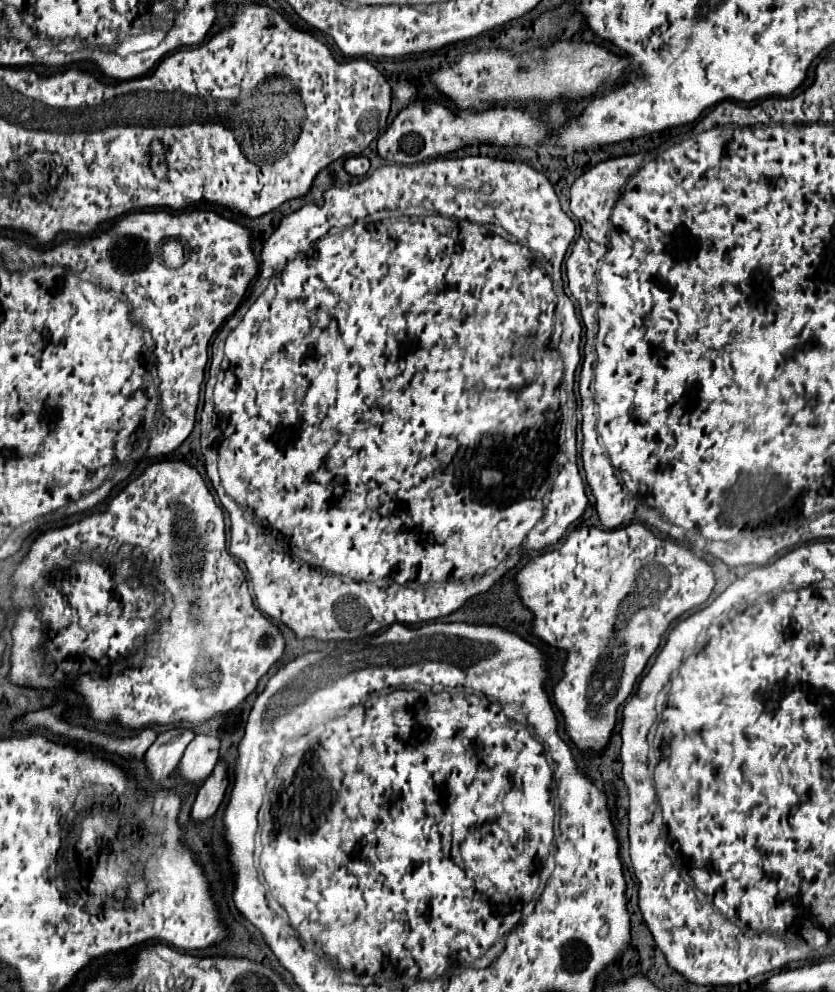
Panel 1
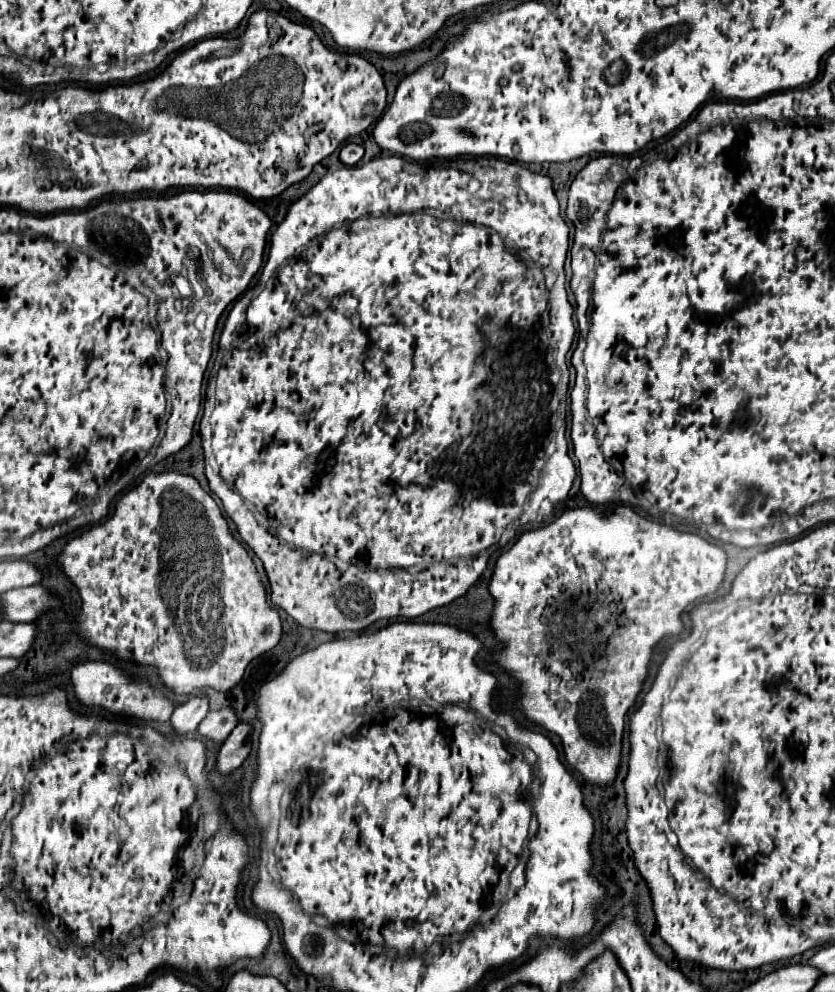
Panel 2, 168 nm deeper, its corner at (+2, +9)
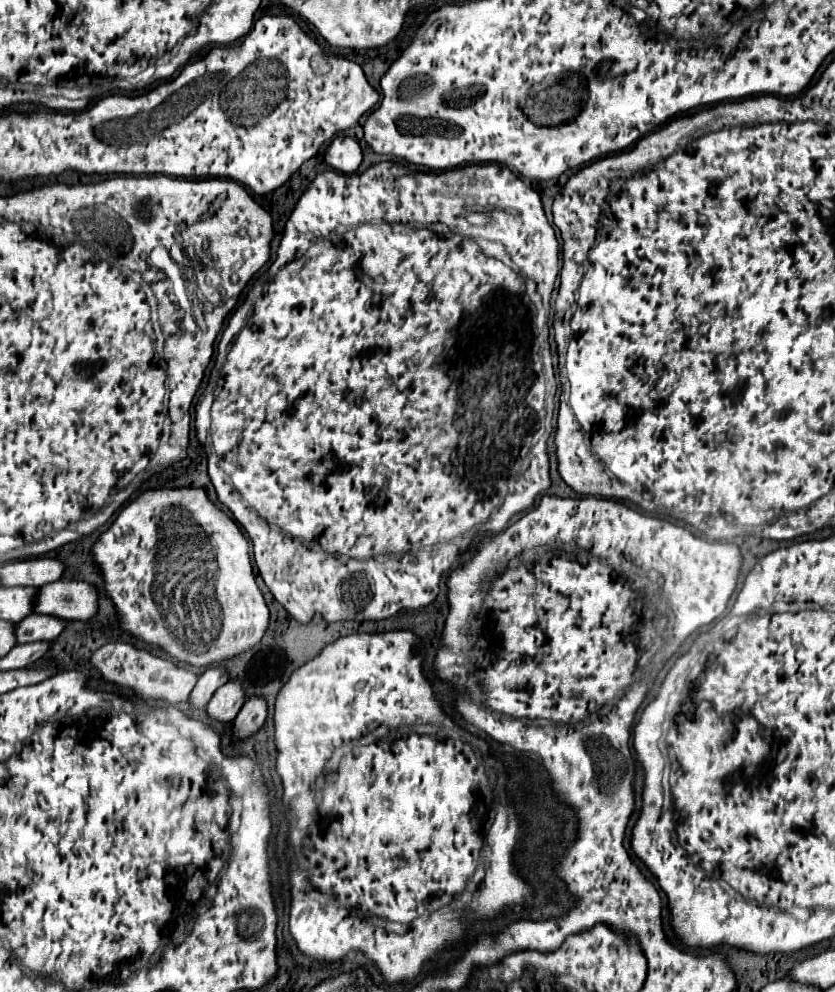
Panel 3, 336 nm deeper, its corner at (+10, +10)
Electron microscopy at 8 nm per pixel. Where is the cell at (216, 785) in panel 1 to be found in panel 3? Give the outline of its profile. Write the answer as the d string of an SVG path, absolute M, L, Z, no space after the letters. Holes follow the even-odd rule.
M249 698L235 718L235 738L243 740L255 734L267 718L267 702L265 698Z

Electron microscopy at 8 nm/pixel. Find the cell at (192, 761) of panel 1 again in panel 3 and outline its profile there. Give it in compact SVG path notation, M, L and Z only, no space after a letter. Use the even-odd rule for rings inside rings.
M231 680L231 682L227 682L225 686L221 686L213 694L213 698L207 704L207 712L215 720L231 722L237 716L237 712L241 710L243 702L245 702L245 690L243 690L241 682Z

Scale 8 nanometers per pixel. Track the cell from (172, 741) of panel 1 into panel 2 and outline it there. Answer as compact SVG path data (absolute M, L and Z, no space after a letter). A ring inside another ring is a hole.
M191 697L183 705L177 705L171 715L171 725L177 735L187 735L197 729L209 711L207 697Z

